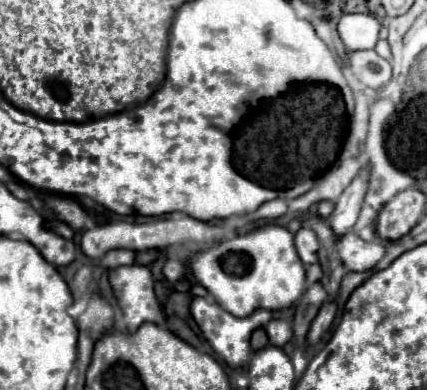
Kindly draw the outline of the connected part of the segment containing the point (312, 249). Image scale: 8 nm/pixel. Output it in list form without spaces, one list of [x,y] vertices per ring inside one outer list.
[[[299,228],[297,234],[295,234],[295,248],[297,248],[299,258],[301,258],[305,264],[317,262],[319,242],[317,242],[317,236],[315,236],[313,230],[309,230],[309,228]]]

